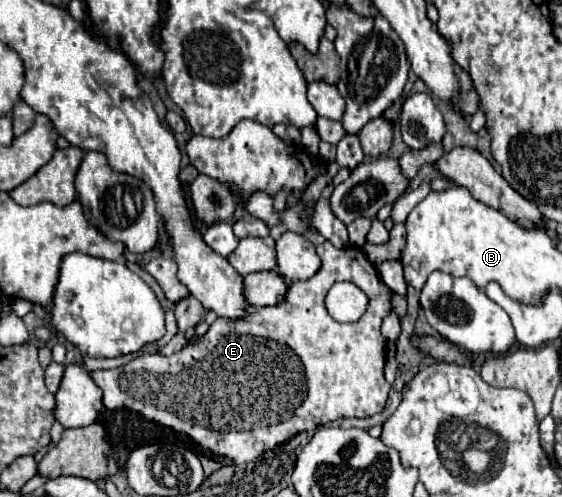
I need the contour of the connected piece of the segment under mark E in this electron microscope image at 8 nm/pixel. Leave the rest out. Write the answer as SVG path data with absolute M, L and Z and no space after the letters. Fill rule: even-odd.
M325 241L323 245L317 245L317 255L321 257L323 265L321 269L307 281L297 281L289 287L285 301L281 301L275 307L263 307L263 309L255 309L249 307L249 315L243 321L227 321L223 317L217 317L215 323L209 327L209 331L205 335L197 335L195 339L191 339L179 353L173 353L171 357L161 357L159 353L153 355L141 355L137 359L133 359L131 363L119 367L119 369L109 369L109 371L93 371L93 379L95 383L103 389L103 403L107 409L133 409L141 415L145 415L147 419L153 419L165 427L171 427L179 433L189 435L191 439L195 439L203 449L209 449L215 455L223 455L227 459L231 459L233 463L249 463L255 461L259 455L263 455L269 449L275 449L277 445L283 445L285 441L293 439L295 435L299 435L301 431L311 431L317 429L319 425L327 425L331 421L337 421L341 417L371 417L375 413L381 413L389 395L391 385L385 381L383 377L383 365L385 365L385 339L381 335L381 321L387 315L387 311L391 309L391 289L383 285L383 281L377 275L377 269L367 261L367 255L361 249L355 247L345 247L345 249L335 249L329 241ZM337 281L351 281L353 285L357 285L363 293L367 293L369 297L369 307L367 313L355 321L355 323L337 323L325 307L325 295L331 289L333 283Z

